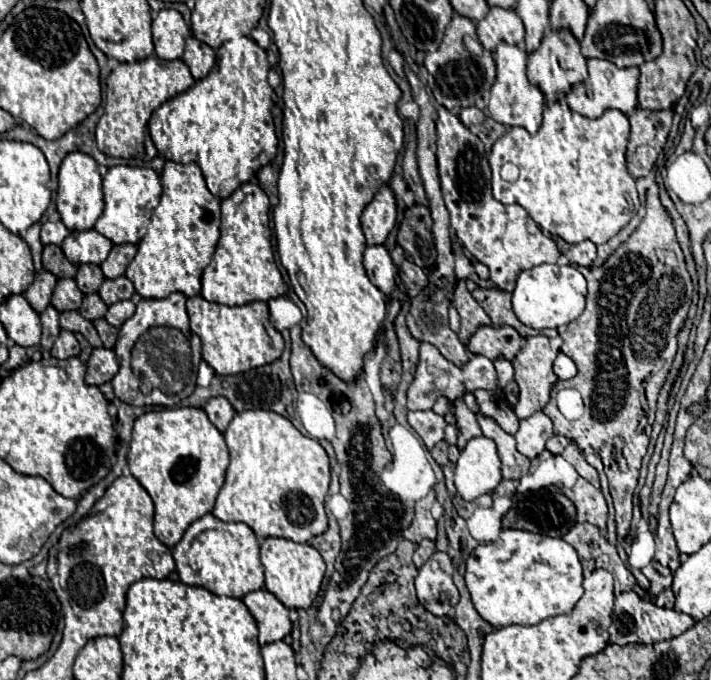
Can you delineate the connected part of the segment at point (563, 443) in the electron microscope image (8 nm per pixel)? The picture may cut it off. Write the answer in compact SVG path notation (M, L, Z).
M553 436L553 438L547 440L547 450L551 454L563 454L563 450L567 448L567 444L569 444L569 440L565 436Z

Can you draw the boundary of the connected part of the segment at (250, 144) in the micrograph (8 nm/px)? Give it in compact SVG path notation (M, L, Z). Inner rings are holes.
M239 36L235 40L227 40L217 50L217 62L213 70L197 80L189 90L177 94L175 98L161 104L151 120L149 134L157 146L157 150L167 160L175 162L197 162L207 180L207 188L213 196L225 198L233 190L237 190L243 182L249 182L251 176L265 164L269 164L277 154L277 136L273 124L273 88L267 82L269 60L265 50L249 36Z

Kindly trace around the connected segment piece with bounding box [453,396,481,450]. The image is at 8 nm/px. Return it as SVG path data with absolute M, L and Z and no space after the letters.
M459 396L455 400L455 406L453 406L453 412L457 416L457 428L459 428L459 450L463 450L463 446L475 438L475 436L481 436L481 428L479 428L479 422L477 422L477 416L467 408L467 404L463 402L463 396Z

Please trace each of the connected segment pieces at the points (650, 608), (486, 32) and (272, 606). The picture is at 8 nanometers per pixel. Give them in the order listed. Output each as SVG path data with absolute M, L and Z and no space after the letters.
M623 592L615 598L615 610L613 610L613 624L609 628L611 634L611 644L655 644L661 640L669 640L675 638L679 634L683 634L685 630L689 630L695 624L695 620L689 614L683 612L675 612L675 610L667 610L667 608L659 608L649 600L641 600L635 592Z
M491 8L489 14L477 22L477 36L481 46L493 52L499 42L519 44L525 36L525 26L515 10Z
M261 588L257 592L249 592L243 596L243 602L257 620L261 646L283 640L291 632L289 608L285 608L269 590Z

